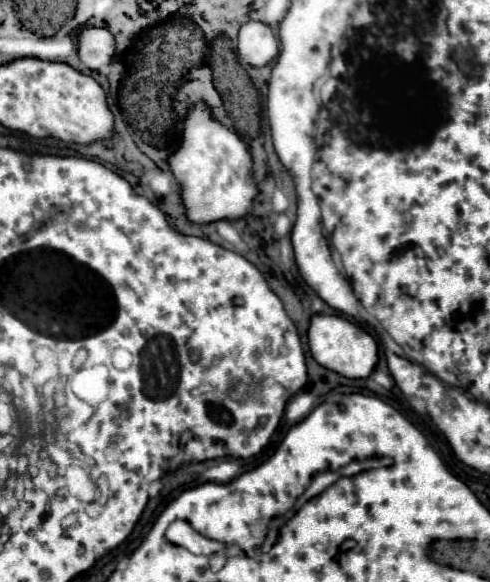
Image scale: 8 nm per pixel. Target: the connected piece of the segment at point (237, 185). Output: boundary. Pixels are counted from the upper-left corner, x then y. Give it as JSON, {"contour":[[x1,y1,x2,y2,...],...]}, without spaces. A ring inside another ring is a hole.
{"contour":[[196,101,186,107,180,145,168,153,166,163,180,185,184,213,190,223,208,225,216,221,240,221,252,213,252,203,258,195,252,153,236,131,230,131,214,119,208,103]]}

